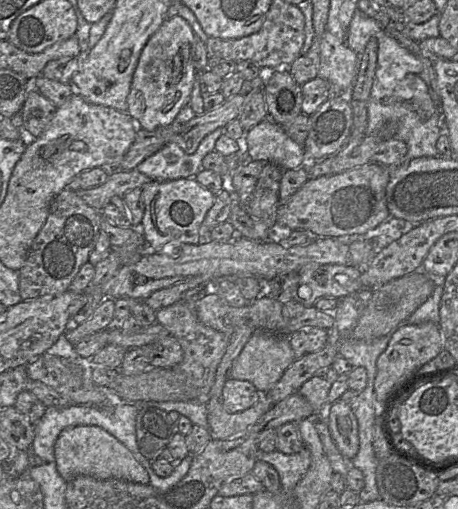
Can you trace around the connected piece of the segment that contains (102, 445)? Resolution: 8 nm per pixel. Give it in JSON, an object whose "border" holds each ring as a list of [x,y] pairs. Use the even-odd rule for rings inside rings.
{"border":[[[75,426],[64,429],[54,445],[56,466],[62,478],[69,482],[77,476],[91,476],[100,480],[121,479],[150,484],[149,474],[134,454],[117,438],[99,426]]]}

